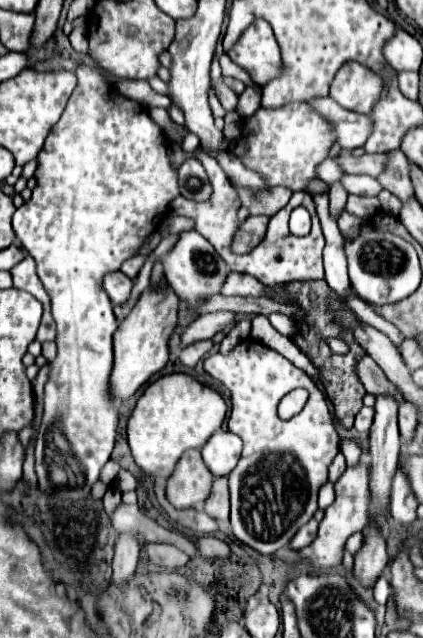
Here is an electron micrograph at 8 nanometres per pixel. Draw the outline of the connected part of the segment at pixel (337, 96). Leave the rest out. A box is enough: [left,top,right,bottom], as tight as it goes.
[330,62,382,114]

